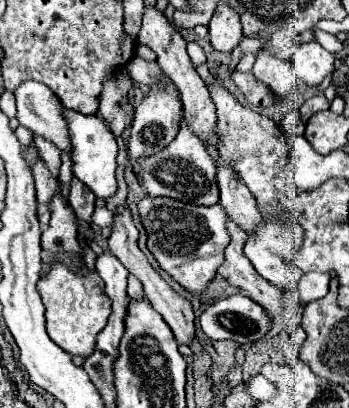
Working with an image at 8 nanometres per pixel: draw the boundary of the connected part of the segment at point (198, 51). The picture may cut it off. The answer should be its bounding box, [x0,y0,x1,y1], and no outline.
[187,42,207,68]

